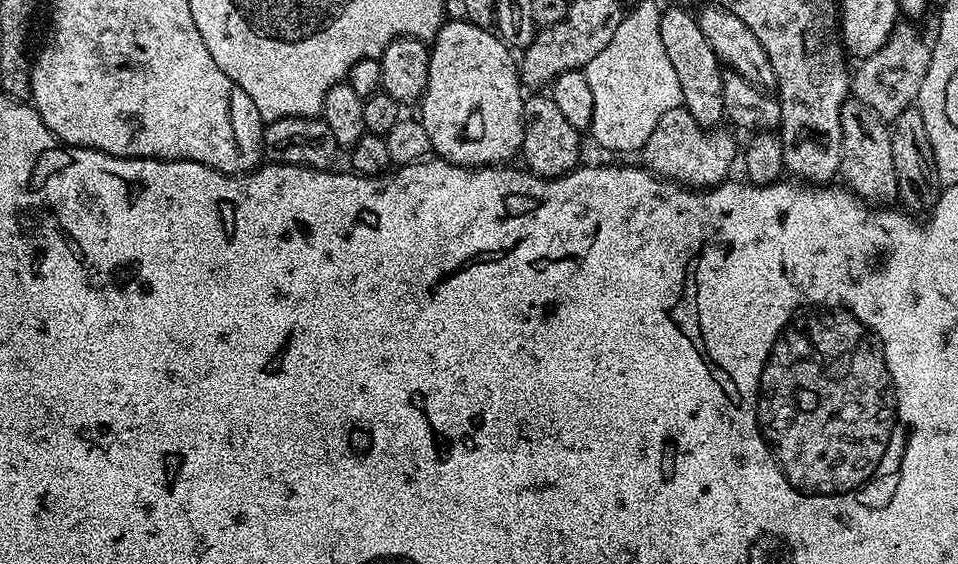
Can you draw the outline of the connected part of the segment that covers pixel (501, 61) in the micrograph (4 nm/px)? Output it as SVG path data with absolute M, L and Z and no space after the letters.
M459 18L459 20L449 19L439 28L435 36L432 37L428 54L428 77L426 78L424 94L418 101L418 109L420 108L418 119L426 130L426 138L430 138L432 152L439 159L449 160L452 164L461 164L464 168L486 168L503 165L505 162L511 161L508 159L512 155L517 155L520 152L522 138L524 137L524 101L526 96L525 93L520 93L522 85L518 71L518 60L515 55L513 57L512 55L514 55L513 49L505 44L495 31L489 30L487 27L472 24L471 21L465 18Z

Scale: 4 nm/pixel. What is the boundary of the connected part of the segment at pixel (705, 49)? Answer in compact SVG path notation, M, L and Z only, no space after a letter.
M665 7L661 14L662 44L669 55L671 65L678 74L681 86L682 107L699 122L705 130L717 127L719 120L725 119L724 103L722 102L722 82L724 72L721 60L718 59L710 42L706 40L699 28L697 17L684 8Z

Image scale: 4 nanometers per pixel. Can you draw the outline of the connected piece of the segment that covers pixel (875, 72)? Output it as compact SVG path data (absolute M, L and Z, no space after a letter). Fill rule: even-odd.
M897 23L892 37L870 56L859 61L860 69L850 76L850 92L855 99L868 104L885 122L894 122L902 114L902 110L916 104L916 95L930 70L930 62L934 55L933 45L915 28L915 23Z

